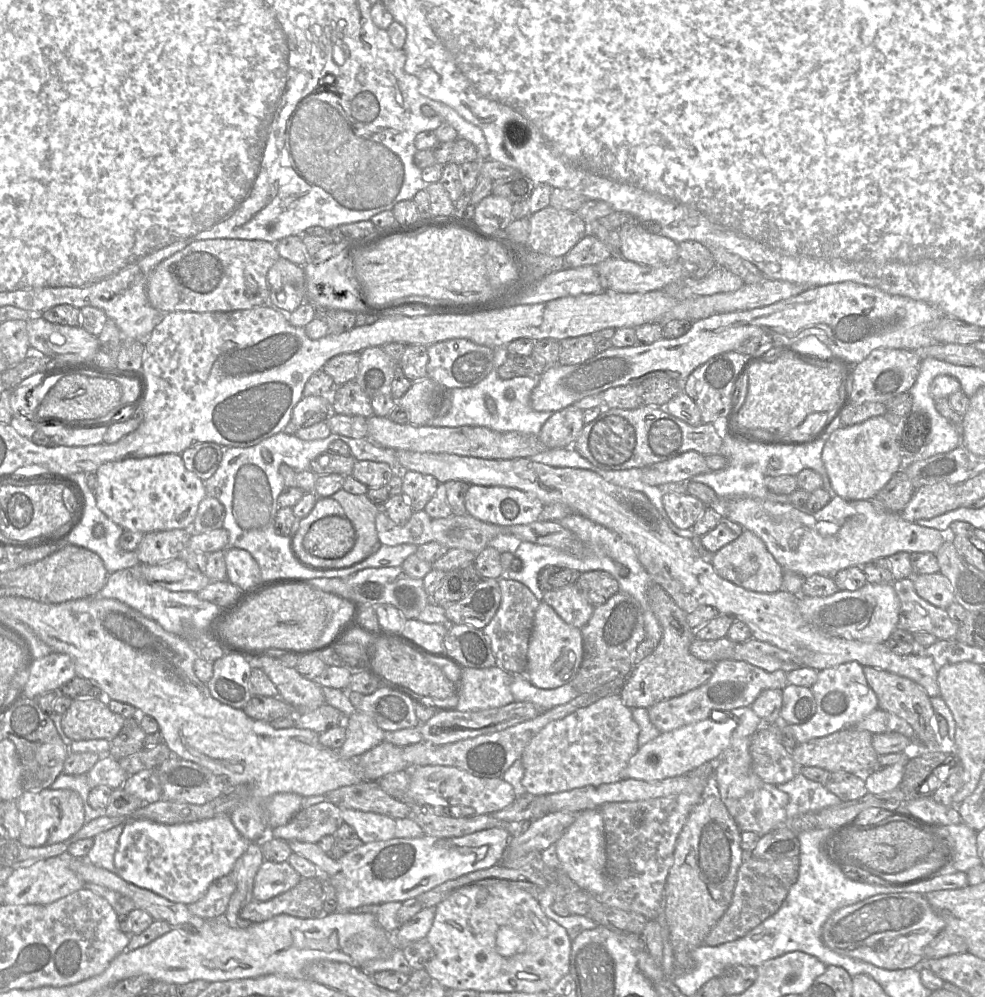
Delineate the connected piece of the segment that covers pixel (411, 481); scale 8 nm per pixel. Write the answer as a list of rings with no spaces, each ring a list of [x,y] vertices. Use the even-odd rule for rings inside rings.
[[[416,471],[401,472],[403,479],[402,494],[406,497],[414,512],[424,510],[437,491],[438,480],[431,475]]]

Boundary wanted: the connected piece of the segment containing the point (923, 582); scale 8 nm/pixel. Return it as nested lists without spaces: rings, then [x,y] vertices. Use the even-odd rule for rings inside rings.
[[[940,572],[914,574],[912,580],[917,594],[932,605],[947,609],[949,605],[955,602],[950,583]]]

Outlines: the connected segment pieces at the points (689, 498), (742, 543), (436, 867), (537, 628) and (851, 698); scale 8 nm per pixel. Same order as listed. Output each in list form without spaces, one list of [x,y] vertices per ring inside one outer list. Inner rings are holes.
[[[665,493],[662,502],[667,517],[680,529],[692,529],[706,508],[700,499],[690,494]]]
[[[744,529],[736,540],[714,553],[711,563],[720,577],[747,590],[759,593],[781,590],[784,569],[768,551],[762,539],[749,530]]]
[[[490,828],[462,837],[393,838],[363,843],[338,859],[331,859],[317,843],[287,841],[292,852],[312,862],[334,886],[337,912],[385,902],[404,902],[465,874],[498,865],[511,839],[506,828]]]
[[[541,602],[536,610],[527,653],[527,679],[541,689],[554,689],[570,683],[583,657],[581,629],[564,622],[555,610]]]
[[[852,661],[819,671],[818,680],[811,687],[816,701],[815,714],[804,724],[786,725],[782,730],[791,733],[797,744],[801,744],[847,728],[853,728],[878,708],[878,698],[868,684],[863,668],[858,662]]]

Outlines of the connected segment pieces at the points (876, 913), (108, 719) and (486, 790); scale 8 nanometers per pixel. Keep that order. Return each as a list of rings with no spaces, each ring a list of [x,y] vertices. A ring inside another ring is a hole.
[[[917,892],[878,894],[835,911],[823,924],[821,940],[839,955],[886,970],[918,968],[927,945],[945,928],[944,920]]]
[[[104,697],[80,698],[72,700],[69,709],[62,715],[61,725],[66,736],[73,741],[112,740],[124,726],[125,720],[124,717],[109,709]]]
[[[441,765],[415,767],[409,770],[411,770],[410,783],[405,794],[405,803],[431,805],[437,815],[454,817],[450,815],[449,807],[458,805],[473,808],[477,815],[493,814],[508,807],[516,799],[513,787],[502,778],[479,778],[456,767]]]

